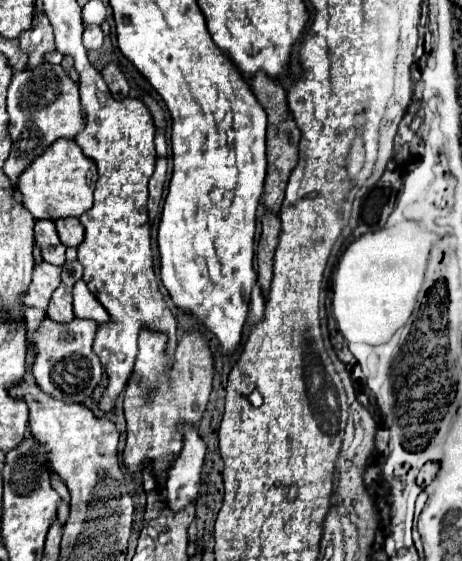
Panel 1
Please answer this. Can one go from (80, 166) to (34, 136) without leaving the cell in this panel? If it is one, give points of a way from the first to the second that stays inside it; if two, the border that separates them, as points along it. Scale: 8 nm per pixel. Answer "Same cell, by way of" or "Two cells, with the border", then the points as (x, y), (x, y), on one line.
Two cells, with the border (15, 188), (22, 172), (44, 150), (47, 150), (48, 146), (62, 138), (74, 139)

